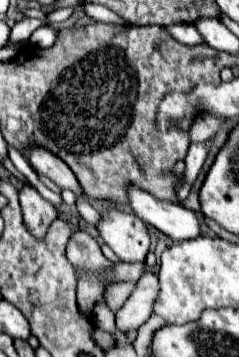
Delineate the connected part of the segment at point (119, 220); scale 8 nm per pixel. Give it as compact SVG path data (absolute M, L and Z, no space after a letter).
M111 208L109 212L101 214L101 224L97 230L105 244L123 262L145 262L149 252L149 234L139 216Z

